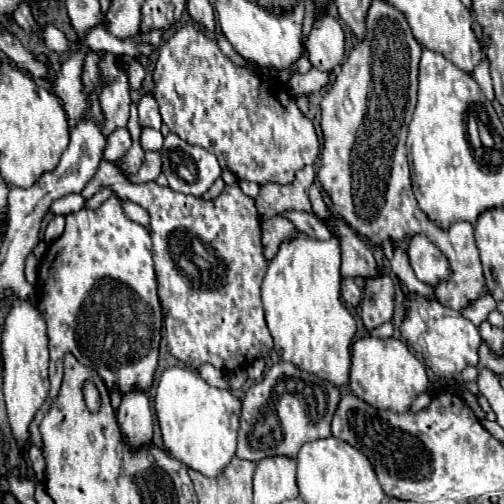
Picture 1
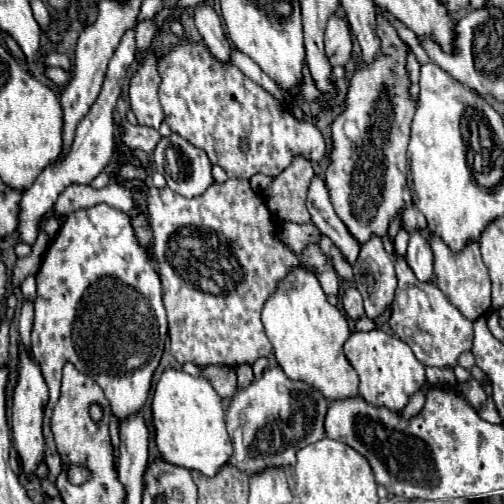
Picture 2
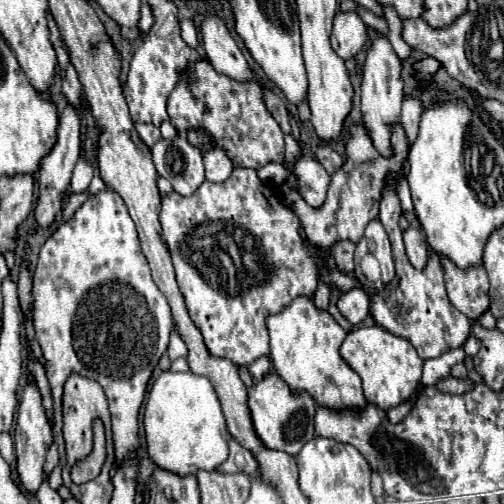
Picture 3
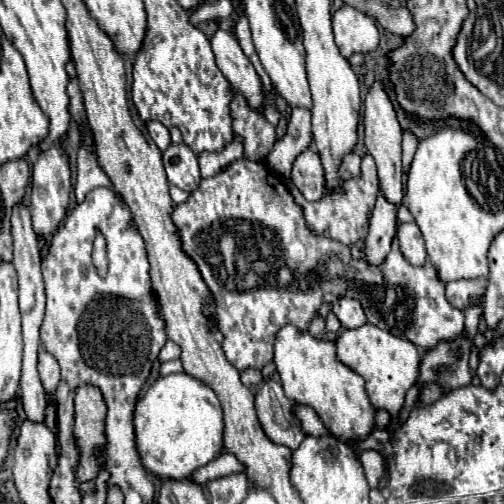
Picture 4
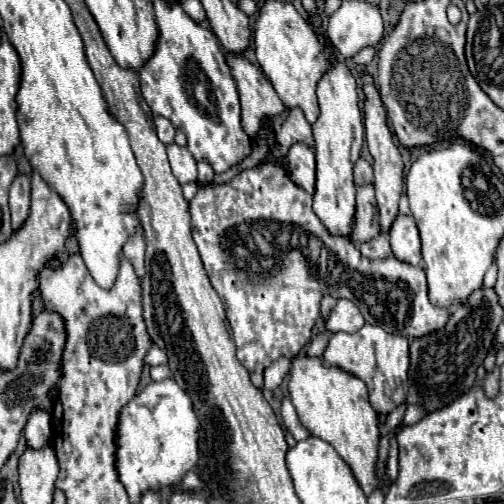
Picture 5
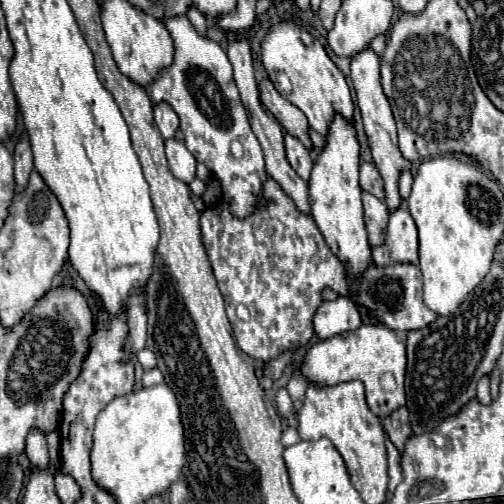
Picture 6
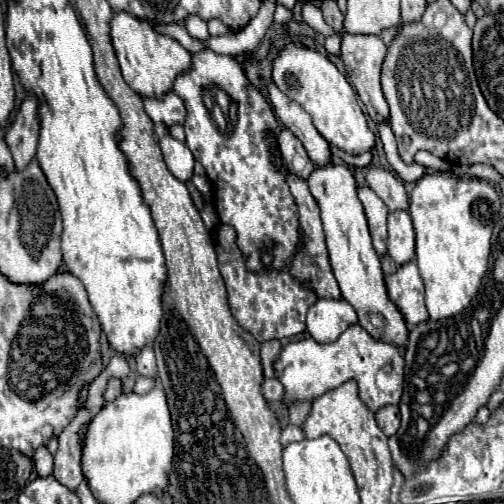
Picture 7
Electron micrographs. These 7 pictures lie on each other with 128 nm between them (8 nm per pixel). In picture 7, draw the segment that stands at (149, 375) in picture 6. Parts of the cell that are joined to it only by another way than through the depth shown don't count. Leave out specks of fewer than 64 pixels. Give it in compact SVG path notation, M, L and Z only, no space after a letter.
M138 376L136 378L136 386L134 386L134 392L136 394L144 394L144 392L150 392L154 386L158 384L158 378L148 378L148 376Z

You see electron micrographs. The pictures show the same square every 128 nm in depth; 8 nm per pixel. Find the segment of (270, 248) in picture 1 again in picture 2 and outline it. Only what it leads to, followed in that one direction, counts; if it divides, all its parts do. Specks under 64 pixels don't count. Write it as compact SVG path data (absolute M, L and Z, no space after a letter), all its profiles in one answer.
M283 221L277 237L282 240L294 254L302 254L302 250L306 248L306 244L319 242L321 233L312 222L299 225Z

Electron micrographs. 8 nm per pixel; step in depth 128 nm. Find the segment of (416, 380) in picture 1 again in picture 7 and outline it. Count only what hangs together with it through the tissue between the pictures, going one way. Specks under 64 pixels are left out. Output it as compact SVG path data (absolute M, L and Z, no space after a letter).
M360 324L350 326L346 332L340 334L336 342L330 344L320 344L312 338L290 342L282 348L280 358L274 364L278 380L284 384L286 390L286 404L292 400L314 400L324 392L342 386L348 380L356 380L360 388L360 400L372 412L378 412L388 404L398 404L402 396L402 386L398 386L398 390L392 394L378 388L376 376L384 366L392 366L394 374L404 376L404 358L400 348L396 344L372 338Z

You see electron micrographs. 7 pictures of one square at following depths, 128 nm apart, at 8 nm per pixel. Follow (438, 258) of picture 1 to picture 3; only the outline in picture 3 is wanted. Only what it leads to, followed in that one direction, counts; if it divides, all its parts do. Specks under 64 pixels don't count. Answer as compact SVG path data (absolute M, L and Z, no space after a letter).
M408 228L404 232L404 244L406 244L406 254L410 264L416 270L424 270L428 262L428 242L424 240L422 232L416 228Z

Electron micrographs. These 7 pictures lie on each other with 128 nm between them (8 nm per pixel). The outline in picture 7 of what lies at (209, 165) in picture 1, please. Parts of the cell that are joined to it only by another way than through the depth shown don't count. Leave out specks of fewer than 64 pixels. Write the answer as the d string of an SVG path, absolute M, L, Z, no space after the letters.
M166 134L160 140L160 148L162 148L164 162L166 162L168 170L182 182L192 180L192 176L194 176L194 156L188 150L188 146L184 142L174 140L170 134Z

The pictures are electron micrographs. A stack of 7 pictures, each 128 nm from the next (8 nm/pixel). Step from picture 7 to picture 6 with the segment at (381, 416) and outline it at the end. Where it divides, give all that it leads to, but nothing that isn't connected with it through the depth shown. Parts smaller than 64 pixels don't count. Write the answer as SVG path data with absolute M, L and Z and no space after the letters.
M398 408L396 412L392 412L392 416L384 418L384 430L388 432L392 444L402 452L404 450L404 440L412 434L412 426L410 426L410 414L408 408Z

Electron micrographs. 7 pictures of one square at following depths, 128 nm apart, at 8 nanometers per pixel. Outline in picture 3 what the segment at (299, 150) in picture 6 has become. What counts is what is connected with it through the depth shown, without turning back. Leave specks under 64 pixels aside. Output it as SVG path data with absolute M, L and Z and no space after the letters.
M302 156L294 168L294 174L300 184L300 196L308 206L320 208L326 200L326 190L330 184L330 174L310 156Z

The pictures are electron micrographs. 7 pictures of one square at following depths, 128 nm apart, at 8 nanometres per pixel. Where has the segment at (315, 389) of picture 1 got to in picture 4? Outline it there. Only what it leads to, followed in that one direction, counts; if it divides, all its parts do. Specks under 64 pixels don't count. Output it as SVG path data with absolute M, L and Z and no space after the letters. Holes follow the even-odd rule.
M274 378L266 380L256 392L256 412L266 436L290 450L296 450L306 438L294 408L296 402L284 396L280 382ZM222 452L216 460L212 460L210 464L198 468L194 474L192 474L192 480L196 480L198 484L204 484L208 480L214 480L214 478L220 478L220 476L228 476L232 472L244 472L244 464L230 452Z

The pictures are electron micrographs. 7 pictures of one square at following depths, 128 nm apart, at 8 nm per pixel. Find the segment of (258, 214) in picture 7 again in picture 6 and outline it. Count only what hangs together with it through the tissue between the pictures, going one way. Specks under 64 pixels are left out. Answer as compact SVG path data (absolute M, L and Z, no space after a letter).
M186 16L168 18L164 26L174 40L174 60L158 72L158 78L148 86L148 94L154 104L166 102L172 106L180 118L186 148L220 180L232 214L244 218L256 208L254 204L258 202L266 170L262 148L250 130L238 88L232 80L228 56L214 40L198 34Z

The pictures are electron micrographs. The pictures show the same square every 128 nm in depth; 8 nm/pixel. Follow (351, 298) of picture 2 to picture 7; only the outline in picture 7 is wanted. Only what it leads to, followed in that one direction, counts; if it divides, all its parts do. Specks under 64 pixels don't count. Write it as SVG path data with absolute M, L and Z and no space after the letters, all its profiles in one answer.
M318 300L306 316L306 326L316 342L334 342L348 326L358 324L354 308L344 300Z

